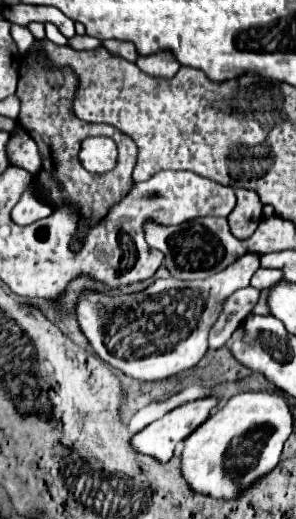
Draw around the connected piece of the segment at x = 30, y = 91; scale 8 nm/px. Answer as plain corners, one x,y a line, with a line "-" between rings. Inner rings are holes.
34,51
22,61
18,89
16,89
16,95
22,103
18,121
28,131
28,135
36,141
40,155
42,155
42,165
54,167
54,169
44,169
46,173
52,173
52,175
36,175
36,183
52,205
58,205
60,201
70,201
76,207
80,207
80,215
82,219
86,219
86,223
94,223
102,219
108,207
116,203
120,195
126,195
126,191
130,191
130,187
134,185
130,175
136,165
138,147
132,137
124,135
120,129
112,125
80,121
72,111
72,101
74,101
76,91
78,91
78,77
74,75
74,71
70,67
54,67
52,63
48,63
42,51
-
90,135
104,135
116,141
118,165
110,173
112,177
110,175
94,177
92,173
86,173
86,169
80,165
78,154
81,143
-
60,183
62,183
62,191
58,187

